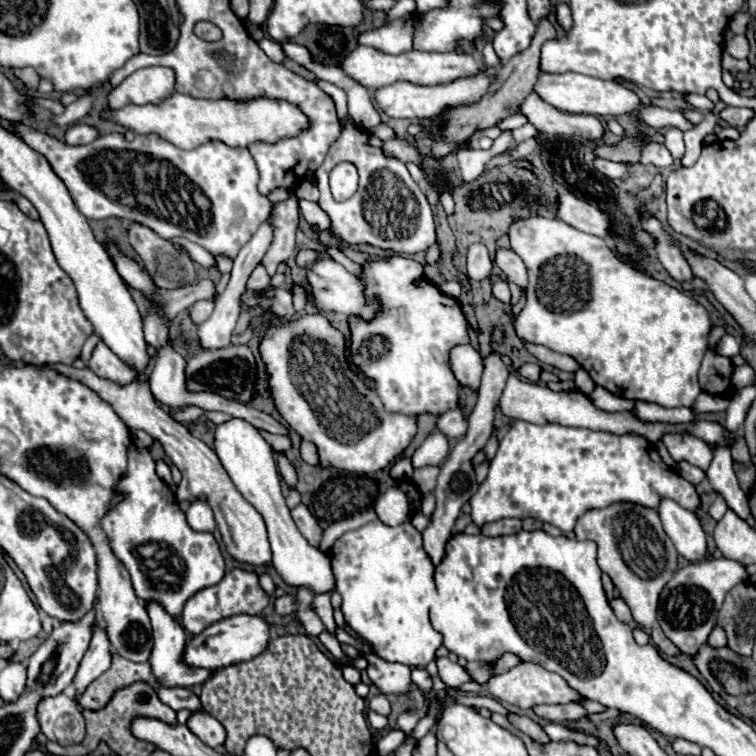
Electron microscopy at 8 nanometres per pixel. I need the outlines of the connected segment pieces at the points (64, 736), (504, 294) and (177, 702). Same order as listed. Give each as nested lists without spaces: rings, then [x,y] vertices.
[[[64,692],[40,700],[36,716],[40,722],[40,730],[48,740],[54,740],[62,746],[80,744],[84,740],[86,726],[82,710],[78,708],[76,700]]]
[[[498,280],[498,282],[494,282],[494,286],[492,286],[492,294],[498,298],[498,300],[502,300],[502,302],[510,302],[510,290],[508,290],[508,284],[504,282],[504,280]]]
[[[158,686],[158,696],[164,704],[168,704],[172,710],[182,710],[182,708],[188,708],[188,710],[202,710],[202,704],[200,704],[200,698],[188,690],[188,688],[164,688],[164,686]]]

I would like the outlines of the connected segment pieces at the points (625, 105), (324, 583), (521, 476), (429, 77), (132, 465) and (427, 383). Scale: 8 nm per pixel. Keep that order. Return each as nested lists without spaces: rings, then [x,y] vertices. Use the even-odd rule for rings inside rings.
[[[540,72],[536,78],[536,84],[532,88],[544,102],[552,104],[554,108],[570,114],[596,114],[596,116],[608,116],[608,114],[632,114],[640,108],[638,96],[622,86],[616,80],[600,80],[576,72],[564,72],[564,74],[550,74]]]
[[[230,418],[214,428],[214,452],[222,462],[224,470],[228,472],[230,480],[238,488],[238,492],[262,514],[272,544],[272,564],[280,574],[280,578],[284,580],[284,584],[292,588],[308,588],[312,594],[334,592],[336,578],[332,572],[330,558],[318,548],[312,548],[306,542],[306,538],[298,532],[290,516],[290,510],[284,502],[284,496],[280,492],[278,468],[272,448],[262,438],[260,430],[242,418]]]
[[[516,420],[508,434],[500,440],[498,452],[490,462],[486,480],[480,484],[478,492],[472,496],[472,522],[482,528],[486,522],[500,518],[536,518],[560,528],[564,534],[572,532],[576,520],[594,508],[606,508],[614,502],[632,502],[652,510],[658,510],[660,500],[670,498],[682,508],[696,512],[700,506],[700,496],[696,488],[684,480],[676,470],[668,468],[656,448],[640,436],[614,436],[608,432],[592,432],[586,428],[564,428],[560,424],[530,424]]]
[[[358,46],[354,52],[350,52],[342,64],[342,70],[352,76],[356,82],[366,86],[368,90],[376,90],[380,86],[394,84],[398,80],[406,80],[412,84],[420,86],[436,86],[436,84],[448,84],[456,78],[466,78],[466,76],[476,76],[478,72],[484,72],[488,66],[484,60],[474,58],[472,54],[456,54],[456,52],[446,52],[446,54],[436,54],[436,52],[418,52],[410,50],[398,56],[384,54],[376,48],[368,46]]]
[[[136,444],[128,446],[128,468],[124,476],[116,484],[116,494],[122,494],[122,502],[118,502],[114,508],[110,508],[102,520],[100,528],[108,536],[108,544],[114,552],[114,556],[124,564],[124,568],[130,574],[132,586],[136,596],[142,602],[156,602],[160,604],[170,616],[178,618],[182,612],[182,606],[190,596],[196,592],[216,586],[224,578],[224,558],[220,552],[218,542],[214,540],[212,534],[208,532],[194,532],[188,522],[184,512],[178,508],[178,502],[174,494],[168,490],[168,486],[158,478],[154,458],[146,448],[138,448]],[[148,542],[158,542],[170,546],[176,556],[180,556],[182,562],[182,576],[180,578],[164,578],[164,580],[150,580],[148,574],[140,566],[140,558],[134,556],[136,546],[148,544]]]
[[[388,256],[388,258],[382,258],[382,260],[366,260],[362,266],[362,272],[358,274],[358,280],[364,284],[364,296],[368,302],[376,302],[378,304],[378,312],[372,320],[364,320],[362,316],[350,316],[348,322],[350,322],[350,342],[348,342],[348,360],[358,368],[358,372],[362,372],[368,380],[374,382],[374,390],[376,394],[380,396],[386,412],[400,412],[400,414],[406,414],[406,416],[420,416],[420,414],[434,414],[434,416],[442,416],[444,412],[452,410],[452,408],[458,408],[458,380],[456,376],[452,376],[452,368],[448,364],[448,356],[450,356],[450,350],[460,346],[460,344],[468,344],[470,338],[468,338],[468,322],[462,314],[462,308],[458,304],[456,298],[452,296],[446,296],[438,290],[438,286],[434,286],[432,282],[428,282],[424,278],[424,266],[412,258],[406,258],[406,256]]]

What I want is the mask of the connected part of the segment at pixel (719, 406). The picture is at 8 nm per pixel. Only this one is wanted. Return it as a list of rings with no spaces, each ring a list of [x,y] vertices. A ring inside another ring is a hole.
[[[700,394],[696,398],[696,404],[692,404],[692,412],[696,416],[700,414],[714,414],[714,412],[724,412],[728,406],[728,398],[724,396],[712,396],[712,394]]]

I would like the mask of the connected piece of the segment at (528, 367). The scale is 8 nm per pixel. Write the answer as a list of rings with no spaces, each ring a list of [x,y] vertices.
[[[524,364],[518,372],[520,372],[526,380],[530,380],[530,382],[538,382],[542,368],[540,368],[540,364]]]

